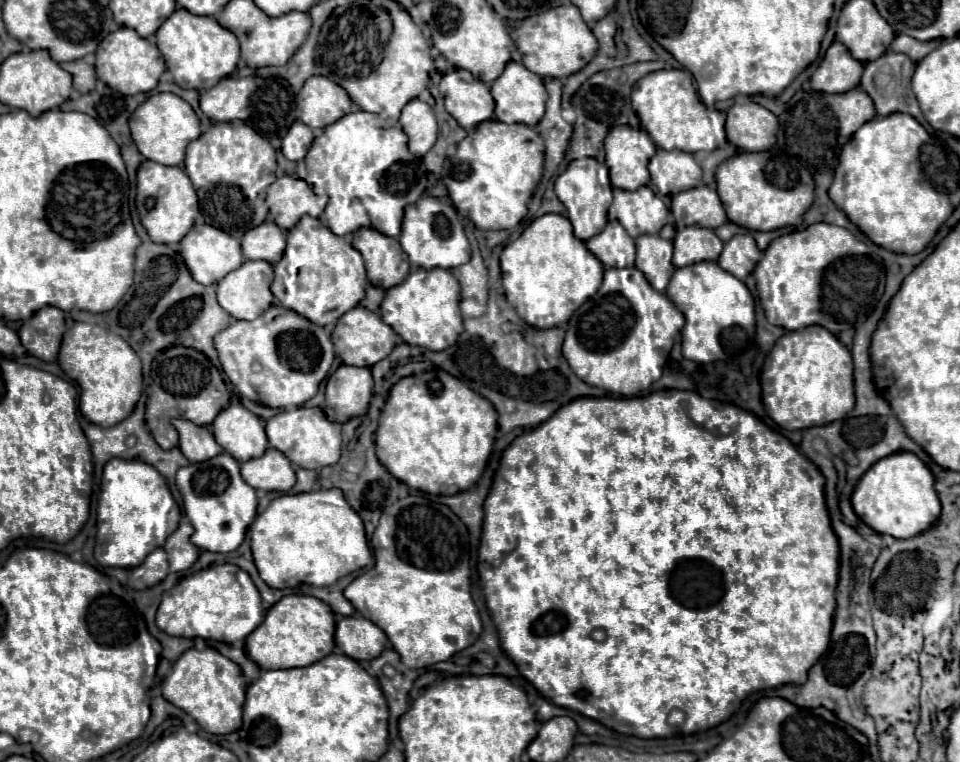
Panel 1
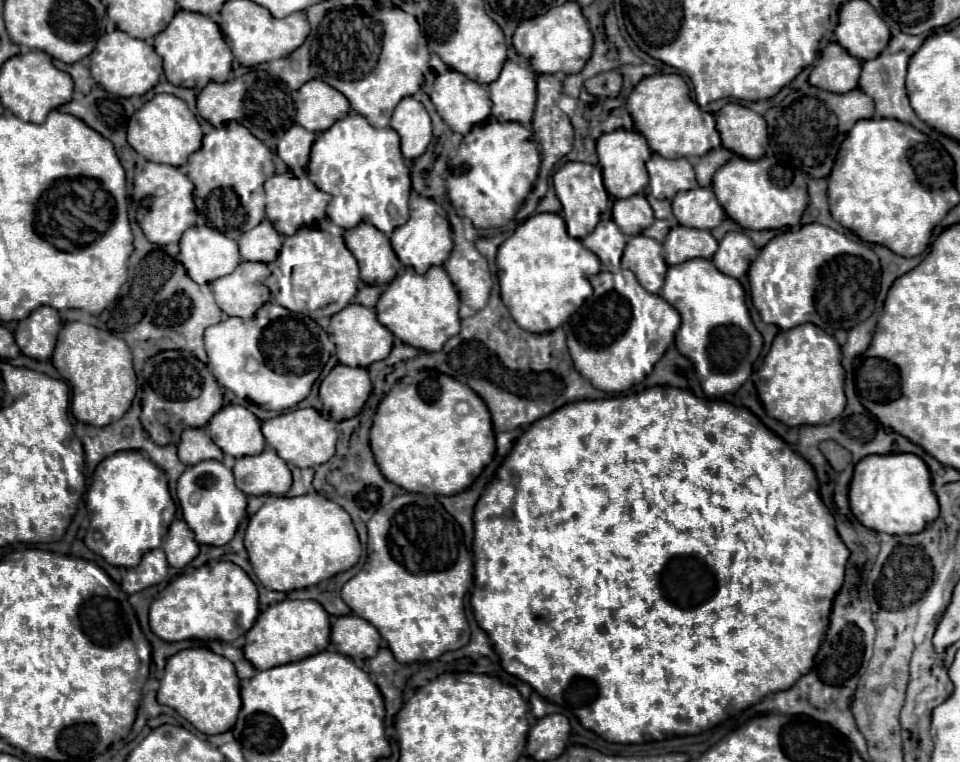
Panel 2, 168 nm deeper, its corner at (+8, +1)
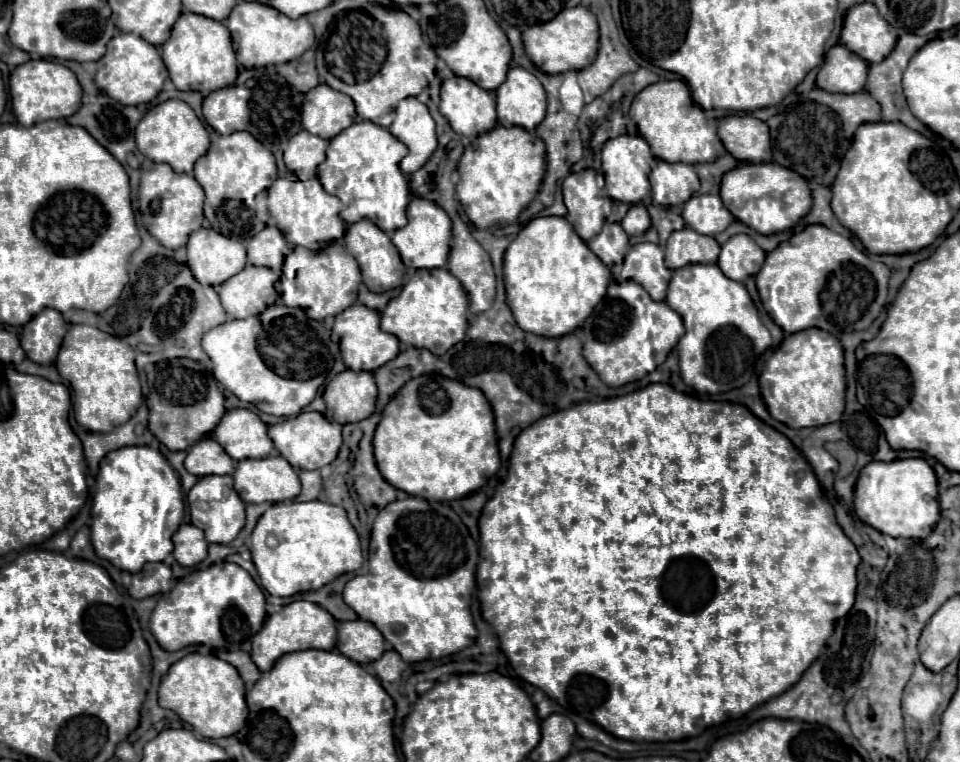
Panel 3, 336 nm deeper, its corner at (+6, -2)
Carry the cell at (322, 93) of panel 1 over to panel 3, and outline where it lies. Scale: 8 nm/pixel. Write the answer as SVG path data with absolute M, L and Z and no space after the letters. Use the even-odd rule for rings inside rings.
M316 85L306 93L302 105L302 127L322 139L332 139L342 129L354 123L356 111L350 97L330 89L328 85Z

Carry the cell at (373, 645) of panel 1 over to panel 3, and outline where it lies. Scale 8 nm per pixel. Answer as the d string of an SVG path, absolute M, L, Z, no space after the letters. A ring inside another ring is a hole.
M340 621L336 647L342 655L366 665L376 661L384 653L384 637L368 621Z

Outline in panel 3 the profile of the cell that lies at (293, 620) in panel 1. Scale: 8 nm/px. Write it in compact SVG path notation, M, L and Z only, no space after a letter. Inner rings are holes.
M294 601L290 605L284 605L278 613L266 617L264 627L252 637L250 657L260 671L270 671L274 661L286 653L302 651L302 649L330 651L334 643L336 643L336 619L316 603Z

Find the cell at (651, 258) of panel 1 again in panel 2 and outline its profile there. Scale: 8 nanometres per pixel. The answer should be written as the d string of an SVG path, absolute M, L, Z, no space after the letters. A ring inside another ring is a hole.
M632 236L626 244L622 254L622 268L628 268L636 274L638 282L652 294L658 294L664 276L666 276L666 262L662 258L662 244L648 236Z

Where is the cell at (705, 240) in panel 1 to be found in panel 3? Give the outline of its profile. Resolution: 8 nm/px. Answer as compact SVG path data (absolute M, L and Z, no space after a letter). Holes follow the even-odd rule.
M690 227L674 231L666 243L666 267L680 269L688 263L716 263L720 245L710 235L700 235Z

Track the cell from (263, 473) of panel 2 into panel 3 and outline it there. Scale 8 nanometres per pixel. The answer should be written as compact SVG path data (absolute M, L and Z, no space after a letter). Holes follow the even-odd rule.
M272 455L240 461L234 473L234 489L246 503L278 503L300 493L300 479L284 457Z

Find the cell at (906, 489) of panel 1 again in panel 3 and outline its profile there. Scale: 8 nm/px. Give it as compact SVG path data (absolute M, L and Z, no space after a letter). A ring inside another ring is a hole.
M896 459L890 463L872 461L858 477L854 511L870 527L890 537L924 539L940 519L936 473L924 459Z

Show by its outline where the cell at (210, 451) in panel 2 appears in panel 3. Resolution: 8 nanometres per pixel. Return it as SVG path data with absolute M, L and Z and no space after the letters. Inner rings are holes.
M204 437L196 445L188 449L184 459L184 467L188 473L196 477L204 475L232 475L234 473L234 459L226 455L226 451L214 441L214 437Z

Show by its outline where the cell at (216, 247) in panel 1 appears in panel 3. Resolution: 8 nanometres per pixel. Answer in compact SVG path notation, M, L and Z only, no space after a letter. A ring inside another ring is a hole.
M214 229L190 233L186 251L190 271L202 285L220 285L240 273L248 263L244 245L230 237L222 237Z

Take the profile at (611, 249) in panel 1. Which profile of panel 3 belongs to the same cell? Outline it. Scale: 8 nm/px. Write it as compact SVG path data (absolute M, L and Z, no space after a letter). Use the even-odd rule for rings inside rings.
M606 223L602 231L588 241L588 247L600 261L608 267L620 265L628 251L628 235L620 227L620 223Z

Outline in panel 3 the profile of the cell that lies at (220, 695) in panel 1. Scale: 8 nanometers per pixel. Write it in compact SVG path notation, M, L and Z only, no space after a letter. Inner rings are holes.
M190 653L176 661L160 683L160 707L172 709L180 715L182 721L190 723L192 729L204 739L230 737L238 733L246 721L246 699L244 699L244 681L238 671L218 659L216 655Z

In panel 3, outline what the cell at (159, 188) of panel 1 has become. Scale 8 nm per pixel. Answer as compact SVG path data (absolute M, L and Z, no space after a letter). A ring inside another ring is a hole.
M160 163L152 165L148 171L142 173L140 179L140 213L142 221L152 237L158 239L160 245L166 245L168 249L180 249L186 245L188 235L194 229L202 227L204 215L202 215L202 201L204 191L198 185L198 181L188 173L176 173L170 165Z

